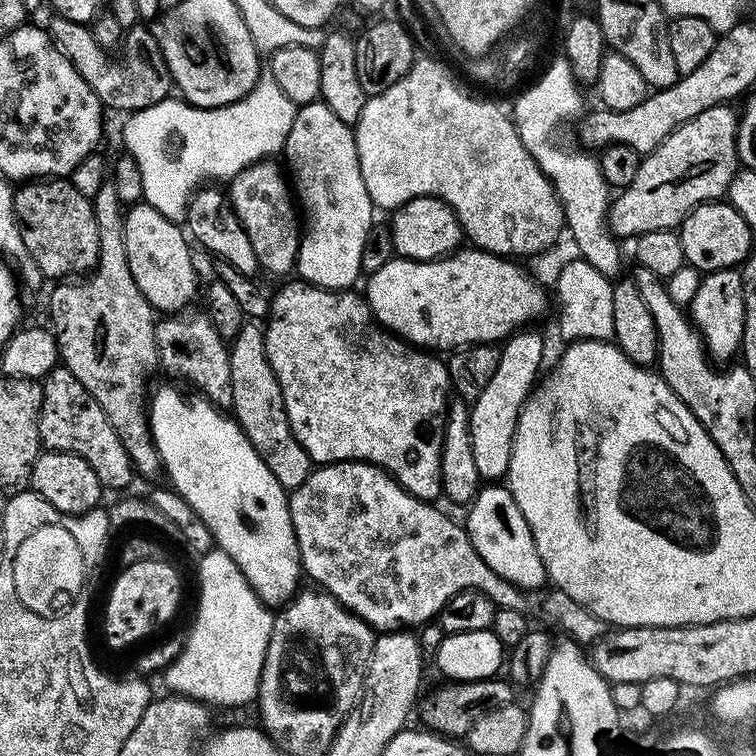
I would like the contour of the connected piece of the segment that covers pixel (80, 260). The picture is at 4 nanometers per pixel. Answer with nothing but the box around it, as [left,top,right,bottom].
[12,178,98,282]

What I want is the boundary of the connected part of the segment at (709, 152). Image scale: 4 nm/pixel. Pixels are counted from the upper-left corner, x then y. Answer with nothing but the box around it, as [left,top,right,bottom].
[606,104,738,238]

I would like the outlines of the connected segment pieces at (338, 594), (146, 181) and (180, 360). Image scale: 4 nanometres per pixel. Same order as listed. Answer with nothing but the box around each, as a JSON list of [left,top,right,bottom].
[[288,460,605,646],[122,74,297,224],[156,306,232,410]]

